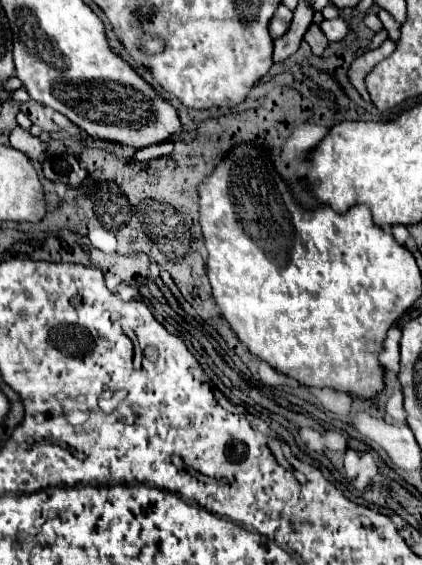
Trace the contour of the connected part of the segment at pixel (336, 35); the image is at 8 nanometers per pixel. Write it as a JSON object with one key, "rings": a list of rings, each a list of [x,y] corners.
{"rings":[[[336,17],[332,21],[322,21],[322,31],[328,37],[328,41],[342,41],[348,33],[348,25],[342,17]]]}

